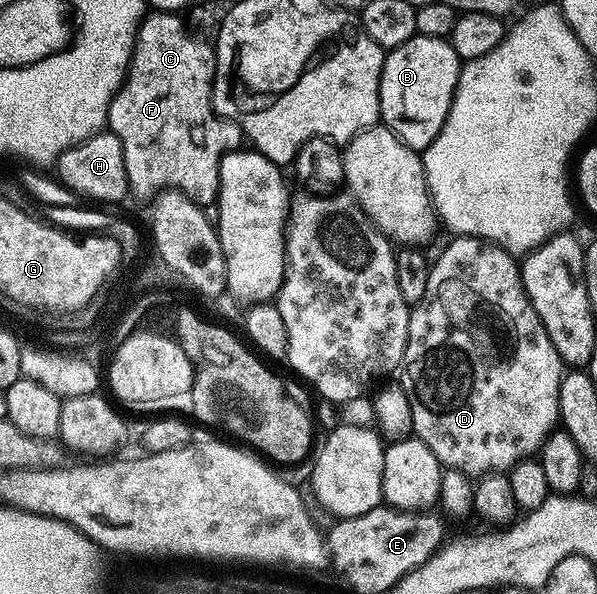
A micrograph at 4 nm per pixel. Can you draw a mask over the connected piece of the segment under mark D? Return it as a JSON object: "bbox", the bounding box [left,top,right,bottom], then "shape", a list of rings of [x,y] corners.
{"bbox":[401,236,565,475],"shape":[[[456,236],[443,249],[439,258],[434,258],[428,271],[424,297],[412,308],[409,319],[409,335],[403,356],[401,374],[407,382],[405,388],[411,404],[411,427],[429,447],[439,460],[439,464],[448,469],[460,469],[468,475],[480,475],[491,470],[510,470],[513,465],[523,458],[538,454],[543,448],[543,440],[560,424],[559,392],[561,379],[565,372],[565,362],[559,358],[557,347],[549,339],[533,303],[523,286],[521,265],[512,254],[493,241],[481,237]]]}

